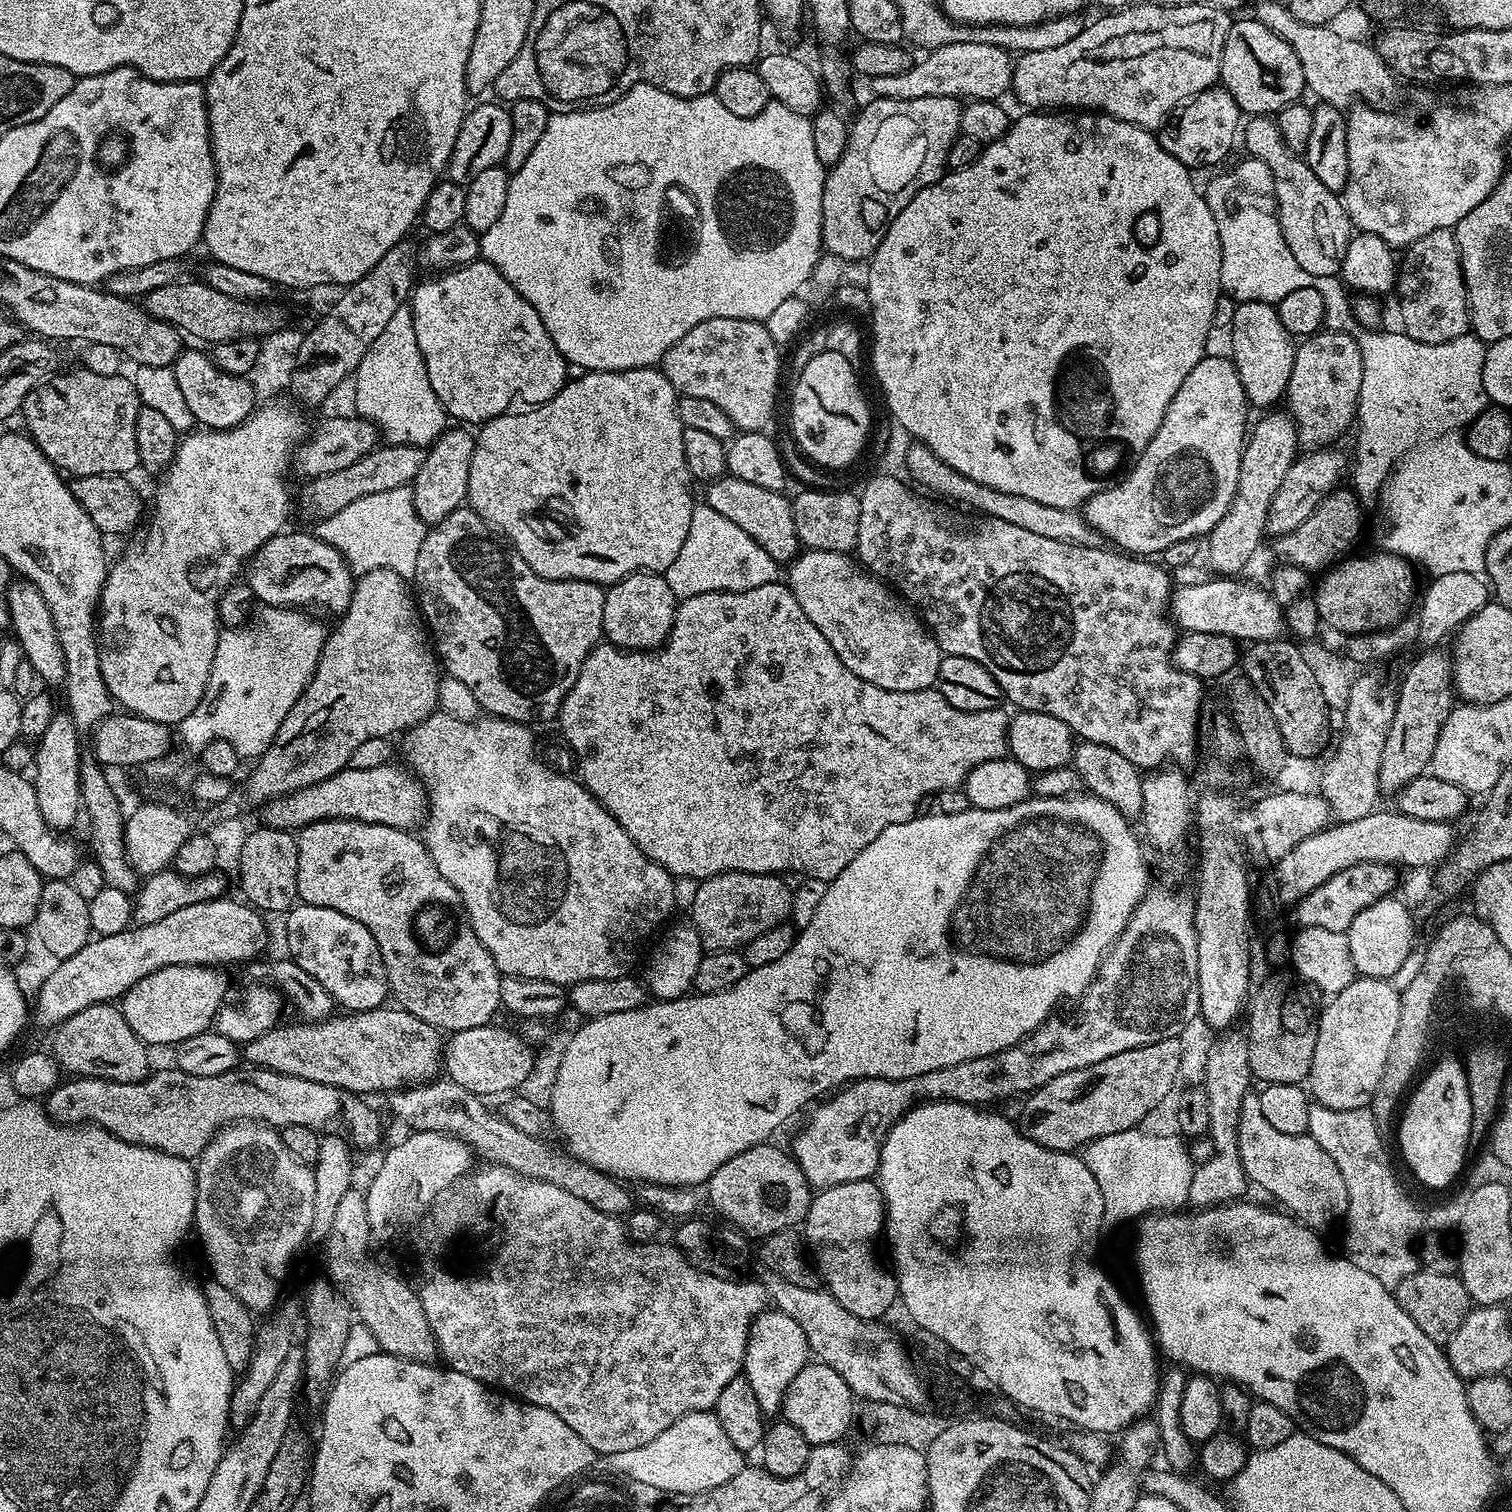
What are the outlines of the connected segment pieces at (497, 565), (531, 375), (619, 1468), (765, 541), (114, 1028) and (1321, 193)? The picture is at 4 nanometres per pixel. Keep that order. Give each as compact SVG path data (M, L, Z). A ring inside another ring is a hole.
M461 506L456 508L442 522L431 525L424 533L422 550L418 550L418 562L414 566L414 595L416 603L420 609L421 617L430 633L431 643L434 651L442 665L443 671L447 675L458 678L458 682L463 682L470 694L478 698L481 709L487 715L500 716L504 720L513 720L519 724L537 726L543 720L555 721L560 714L560 707L566 698L566 694L574 686L586 658L597 644L601 643L604 627L602 626L602 606L604 605L605 589L601 585L589 580L547 580L534 570L518 554L518 550L511 544L505 542L494 531L492 525L485 522L474 509Z
M477 258L471 264L433 276L436 276L433 280L421 279L410 293L414 338L418 338L418 350L422 350L426 374L430 374L430 386L434 386L434 394L442 402L445 413L456 419L453 421L480 426L485 420L504 415L516 399L524 403L521 405L535 406L563 390L570 376L569 365L558 346L554 346L542 318L538 318L538 310L502 278L497 268Z
M709 1410L691 1412L678 1418L670 1430L662 1430L662 1434L646 1442L646 1446L622 1450L622 1454L607 1457L606 1464L614 1471L629 1476L632 1482L647 1482L666 1494L672 1495L673 1492L676 1496L684 1496L680 1498L695 1498L702 1492L730 1482L730 1478L746 1466L746 1456L736 1449L730 1438L726 1438L722 1422L718 1422L715 1411Z
M727 474L721 476L719 480L711 481L707 488L707 504L714 510L718 510L718 514L726 514L726 518L730 518L730 522L735 522L738 526L742 526L742 530L746 530L746 534L750 534L766 550L766 554L770 554L770 558L776 560L777 565L787 566L800 555L802 545L798 534L794 530L792 502L784 492L762 490L762 486L754 486L754 482L742 482L742 478Z
M115 1003L86 1006L55 1029L50 1051L61 1069L73 1077L93 1076L114 1082L138 1082L149 1075L149 1045L130 1030L123 1011Z
M1271 115L1253 116L1243 125L1242 148L1243 144L1246 150L1244 152L1249 157L1261 159L1273 171L1274 182L1271 195L1276 196L1274 215L1280 222L1286 245L1294 254L1295 261L1299 263L1302 270L1306 270L1307 273L1314 276L1337 275L1341 271L1348 241L1354 235L1354 225L1348 219L1348 212L1344 208L1343 199L1326 186L1322 186L1322 182L1318 182L1318 177L1314 175L1314 170L1310 170L1310 166L1304 161L1303 155L1292 152L1290 146L1286 146L1286 142L1282 138L1282 130L1277 126Z

